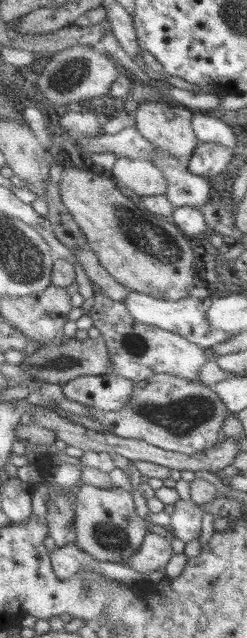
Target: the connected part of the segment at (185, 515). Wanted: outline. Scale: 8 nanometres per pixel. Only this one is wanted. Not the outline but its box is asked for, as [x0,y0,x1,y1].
[170,498,204,543]

